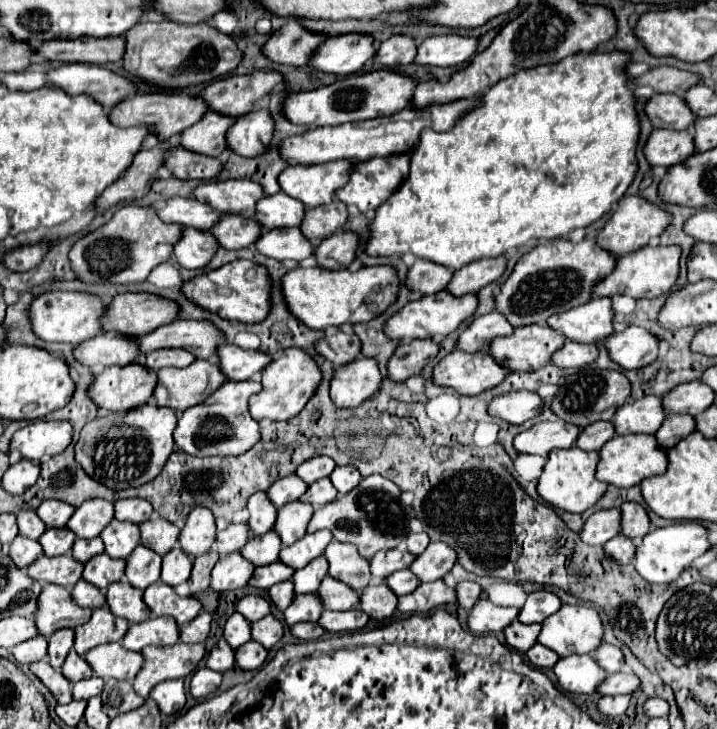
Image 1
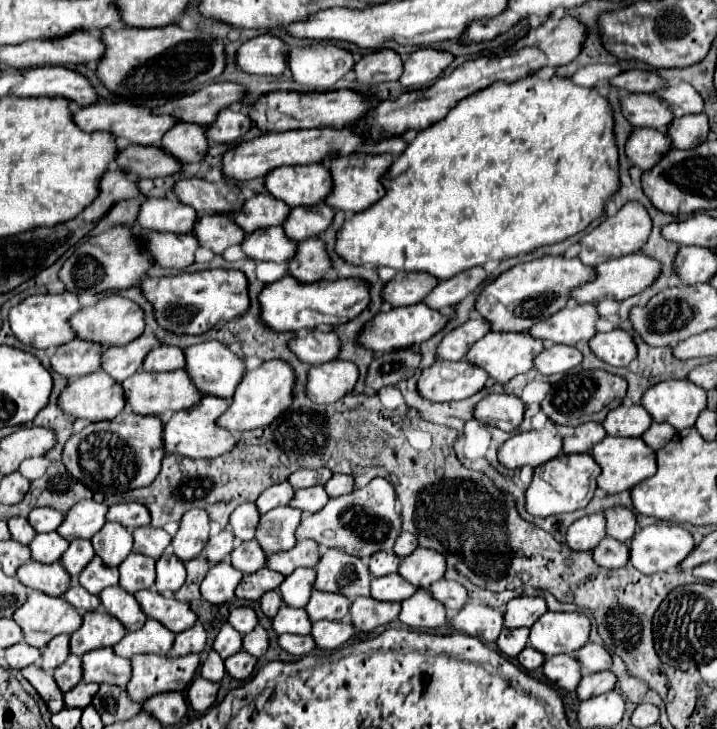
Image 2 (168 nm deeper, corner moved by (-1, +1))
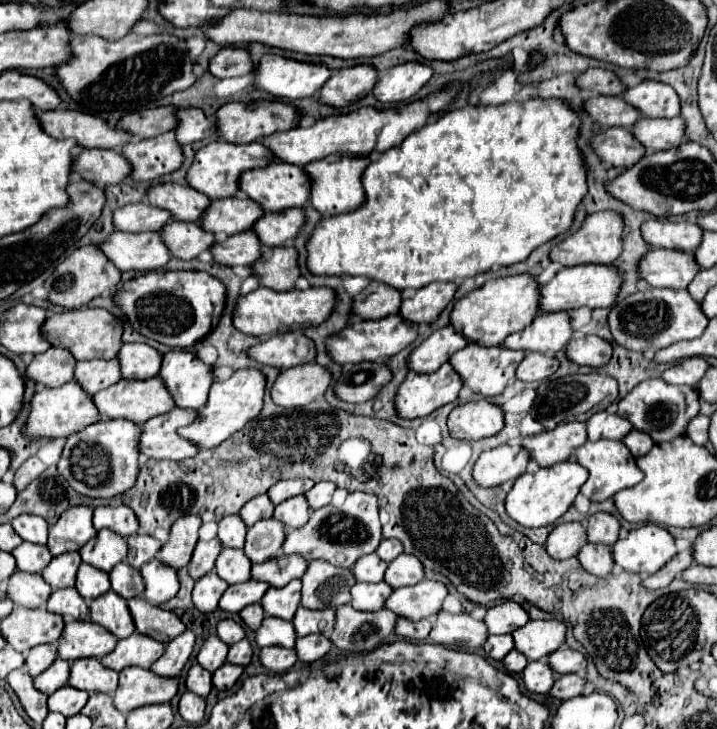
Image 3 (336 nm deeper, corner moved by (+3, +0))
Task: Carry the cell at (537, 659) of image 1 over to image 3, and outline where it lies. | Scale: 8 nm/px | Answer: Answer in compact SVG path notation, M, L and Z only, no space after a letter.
M513 649L509 655L505 655L503 663L505 663L505 669L509 673L521 673L525 669L525 665L527 665L527 659L525 659L523 653L519 653L519 651Z

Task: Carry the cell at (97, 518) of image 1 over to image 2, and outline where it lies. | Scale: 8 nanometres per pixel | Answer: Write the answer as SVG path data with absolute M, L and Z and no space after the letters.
M81 500L65 514L65 520L57 528L57 532L65 540L75 540L75 538L89 540L103 528L105 514L107 514L105 504L93 500Z

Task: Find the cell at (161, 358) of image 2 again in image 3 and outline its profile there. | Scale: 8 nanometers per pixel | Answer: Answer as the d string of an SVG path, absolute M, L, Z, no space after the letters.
M125 343L117 357L125 379L149 379L161 371L163 355L147 343Z

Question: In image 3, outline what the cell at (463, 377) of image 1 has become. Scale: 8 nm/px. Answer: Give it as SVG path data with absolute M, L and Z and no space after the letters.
M441 365L433 373L409 373L397 391L397 409L401 417L427 417L435 409L457 399L463 379L449 365Z

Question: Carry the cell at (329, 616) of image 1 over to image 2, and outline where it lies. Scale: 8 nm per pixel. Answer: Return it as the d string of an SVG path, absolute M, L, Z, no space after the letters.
M319 620L311 628L313 642L317 644L319 650L333 650L347 642L353 636L353 626L349 622L329 622L329 620Z

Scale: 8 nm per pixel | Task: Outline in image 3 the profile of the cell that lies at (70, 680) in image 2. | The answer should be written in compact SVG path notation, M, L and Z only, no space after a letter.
M55 659L53 665L43 671L41 675L35 677L35 687L47 695L55 693L57 689L69 685L69 671L71 671L71 665L69 661L63 661L63 659Z

